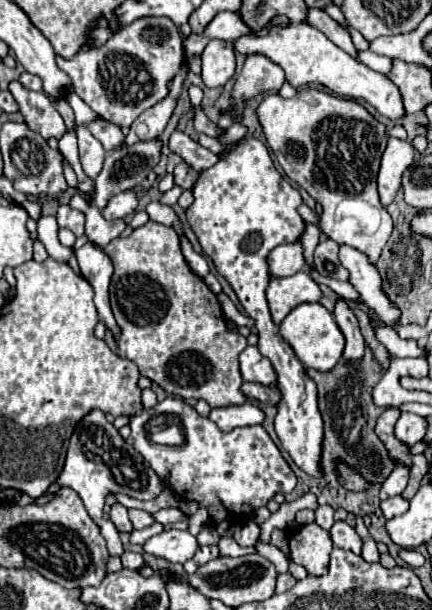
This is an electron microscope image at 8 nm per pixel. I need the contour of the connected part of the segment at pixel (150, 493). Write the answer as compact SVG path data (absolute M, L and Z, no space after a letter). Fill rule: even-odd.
M97 408L85 414L77 422L69 440L67 460L65 460L61 476L57 478L57 484L71 486L81 496L89 516L99 526L101 536L107 540L107 548L111 556L121 556L123 546L121 546L121 538L114 524L103 518L105 496L113 492L121 492L139 500L153 500L165 490L161 478L149 468L149 464L145 464L145 458L137 450L133 450L133 446L119 434L119 430ZM123 470L131 470L131 486L135 486L135 490L129 487L129 478L123 476Z

